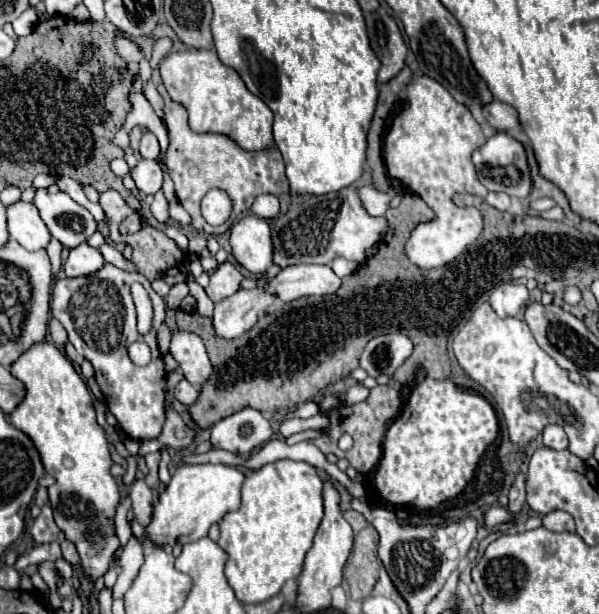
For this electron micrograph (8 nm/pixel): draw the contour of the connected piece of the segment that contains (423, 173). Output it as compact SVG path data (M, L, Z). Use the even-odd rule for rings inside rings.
M428 76L412 78L408 84L408 104L394 118L384 138L384 164L390 178L400 180L414 196L422 198L434 210L434 218L420 222L406 240L404 252L414 266L422 270L444 268L482 234L482 214L476 208L458 208L452 198L460 192L488 194L472 164L472 152L484 142L486 136L470 110L456 102L442 84Z

